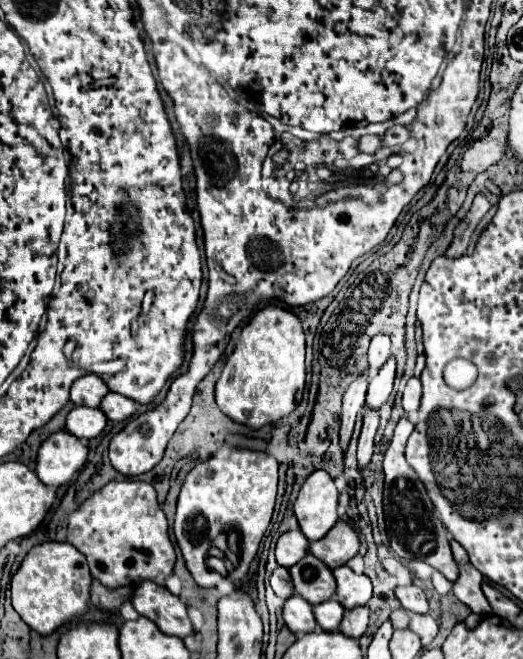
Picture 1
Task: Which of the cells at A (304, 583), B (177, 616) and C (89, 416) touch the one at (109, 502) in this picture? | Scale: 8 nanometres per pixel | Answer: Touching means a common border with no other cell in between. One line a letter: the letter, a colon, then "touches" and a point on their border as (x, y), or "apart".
A: apart
B: touches (150, 581)
C: apart

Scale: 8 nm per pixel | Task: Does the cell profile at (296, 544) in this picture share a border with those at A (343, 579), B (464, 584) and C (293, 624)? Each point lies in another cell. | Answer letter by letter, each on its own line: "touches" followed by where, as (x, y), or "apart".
A: apart
B: apart
C: apart

